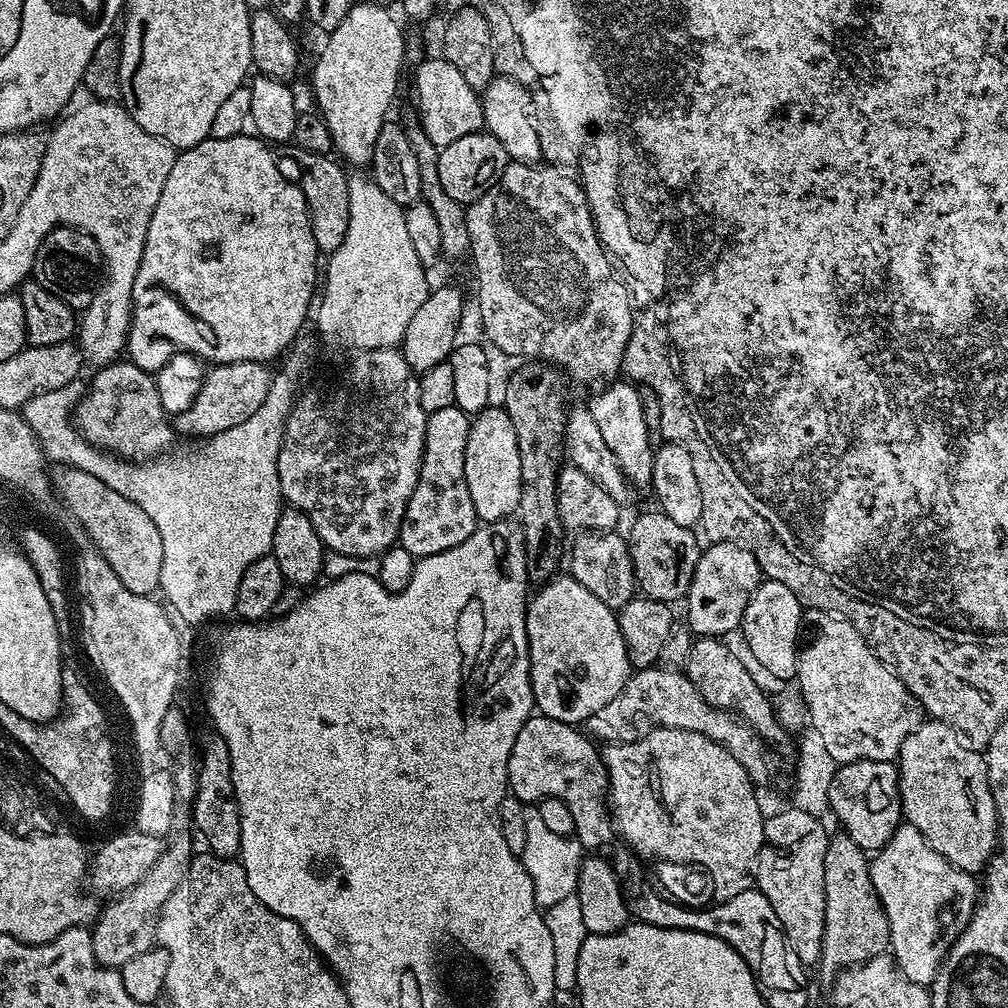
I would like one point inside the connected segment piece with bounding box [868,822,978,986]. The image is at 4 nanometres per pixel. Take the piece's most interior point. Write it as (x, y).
(907, 874)

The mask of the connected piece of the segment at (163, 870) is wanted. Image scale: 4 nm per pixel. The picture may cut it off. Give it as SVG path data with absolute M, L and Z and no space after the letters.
M177 832L167 841L157 864L136 885L119 893L113 899L116 900L113 904L108 904L105 908L103 905L102 911L91 925L94 958L98 958L102 966L119 970L123 964L130 962L130 958L150 950L156 944L156 920L160 916L160 908L188 871L188 863L194 855L191 838L184 832L176 834Z

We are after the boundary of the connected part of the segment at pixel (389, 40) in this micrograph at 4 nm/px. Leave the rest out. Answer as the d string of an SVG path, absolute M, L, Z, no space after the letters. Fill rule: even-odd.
M353 3L338 30L327 33L324 49L312 68L312 92L316 95L315 107L322 117L331 136L331 147L340 151L339 159L345 165L371 165L375 142L379 131L389 115L388 107L396 96L396 83L400 80L400 67L406 64L404 46L406 35L400 24L380 4Z

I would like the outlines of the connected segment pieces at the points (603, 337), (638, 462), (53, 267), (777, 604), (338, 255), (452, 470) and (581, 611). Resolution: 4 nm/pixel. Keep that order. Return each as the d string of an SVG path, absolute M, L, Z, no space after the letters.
M509 162L506 166L506 170L500 176L500 179L496 181L492 187L482 194L481 197L478 197L476 201L472 204L467 205L466 211L468 213L468 233L470 234L470 246L472 247L470 253L470 260L473 260L476 263L476 300L480 303L480 320L484 323L484 332L488 335L487 343L491 345L493 349L497 348L500 352L505 352L508 356L520 356L516 358L527 358L528 360L542 360L549 364L555 364L559 366L569 377L572 376L580 384L596 384L599 385L601 382L608 382L613 379L612 376L615 372L619 373L621 371L622 365L624 363L624 355L626 354L626 346L630 342L630 334L632 333L632 321L634 319L634 304L631 304L628 301L628 292L624 289L625 281L612 273L612 267L614 268L613 261L610 259L609 253L606 251L603 244L600 243L600 237L596 234L596 221L592 219L592 210L588 206L588 199L584 193L581 181L577 179L575 175L567 176L560 168L551 168L550 165L544 164L545 162L537 163L515 163Z
M612 382L601 387L599 389L601 392L593 400L590 400L594 422L598 422L598 430L602 430L602 438L606 442L606 446L610 446L610 454L614 454L614 458L620 469L624 471L624 477L628 479L629 485L633 489L647 489L652 483L654 450L648 441L646 418L642 418L640 389L632 382L616 383Z
M56 228L38 246L35 283L41 284L50 294L62 298L74 310L89 308L98 294L104 279L104 255L100 253L98 242L89 232L77 228Z
M764 578L752 591L739 631L744 632L744 644L748 652L776 680L796 679L796 661L800 640L800 612L802 605L790 586L782 586L782 582Z
M354 172L348 177L349 225L345 241L327 259L326 284L323 283L322 300L319 299L318 312L314 314L315 328L325 343L353 345L353 349L359 351L399 347L415 311L422 306L430 291L426 268L416 255L407 231L403 205L387 197L374 179L365 176Z
M458 407L427 413L424 453L421 456L420 473L417 485L410 495L406 514L400 523L399 547L405 548L413 558L438 554L466 542L478 527L474 502L470 502L470 490L466 490L466 438L468 437L469 413Z
M557 574L537 588L540 589L531 593L526 614L532 702L539 715L576 726L598 714L613 698L618 698L634 669L626 654L617 613L608 608L602 598L594 598L594 594L570 574Z

